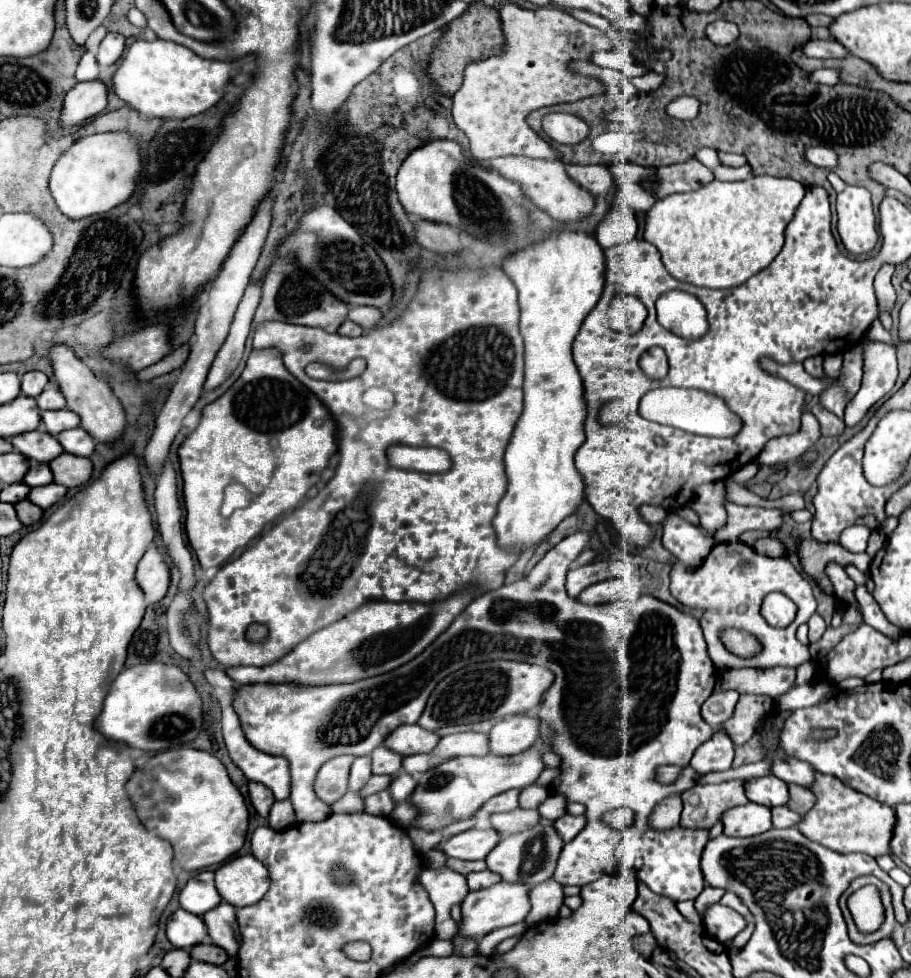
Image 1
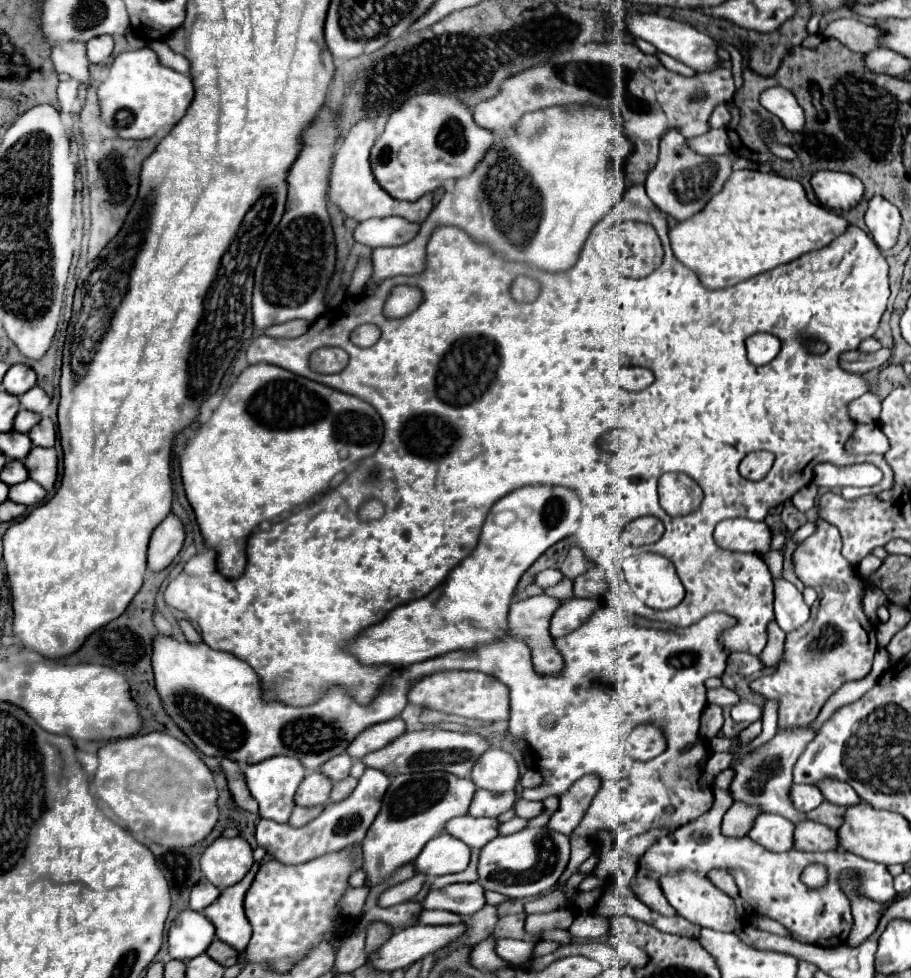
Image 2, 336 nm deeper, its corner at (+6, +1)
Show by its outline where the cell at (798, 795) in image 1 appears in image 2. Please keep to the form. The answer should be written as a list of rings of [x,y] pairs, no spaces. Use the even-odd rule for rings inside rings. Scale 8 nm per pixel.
[[[824,802],[820,804],[820,808],[814,808],[812,812],[808,812],[806,816],[814,822],[820,822],[832,830],[840,828],[842,824],[842,814],[844,814],[844,806],[836,806],[836,804],[830,804],[830,802]]]

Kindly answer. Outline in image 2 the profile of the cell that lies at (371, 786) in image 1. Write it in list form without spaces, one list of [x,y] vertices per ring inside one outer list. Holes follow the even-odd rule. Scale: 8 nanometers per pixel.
[[[296,806],[294,808],[294,812],[292,812],[292,816],[290,816],[290,820],[288,820],[288,824],[290,826],[304,826],[304,824],[308,824],[310,820],[314,820],[318,814],[320,814],[320,810],[324,810],[326,806],[312,806],[312,808],[304,808],[304,806]]]

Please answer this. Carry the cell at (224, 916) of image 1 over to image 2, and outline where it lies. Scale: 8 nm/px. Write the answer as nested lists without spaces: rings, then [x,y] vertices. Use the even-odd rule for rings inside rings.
[[[254,862],[250,872],[238,884],[226,888],[218,896],[216,904],[210,904],[208,908],[204,908],[206,918],[216,928],[218,940],[236,948],[238,954],[242,954],[246,950],[246,946],[250,942],[250,936],[252,936],[250,922],[248,922],[248,918],[244,914],[244,908],[242,908],[242,900],[244,900],[244,894],[250,888],[250,884],[252,884],[259,868],[260,863]]]

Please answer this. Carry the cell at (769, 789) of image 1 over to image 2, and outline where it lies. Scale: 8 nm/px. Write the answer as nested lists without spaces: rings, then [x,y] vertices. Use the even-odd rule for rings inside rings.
[[[792,784],[790,788],[790,800],[800,812],[810,812],[814,810],[824,798],[820,790],[812,784]]]

